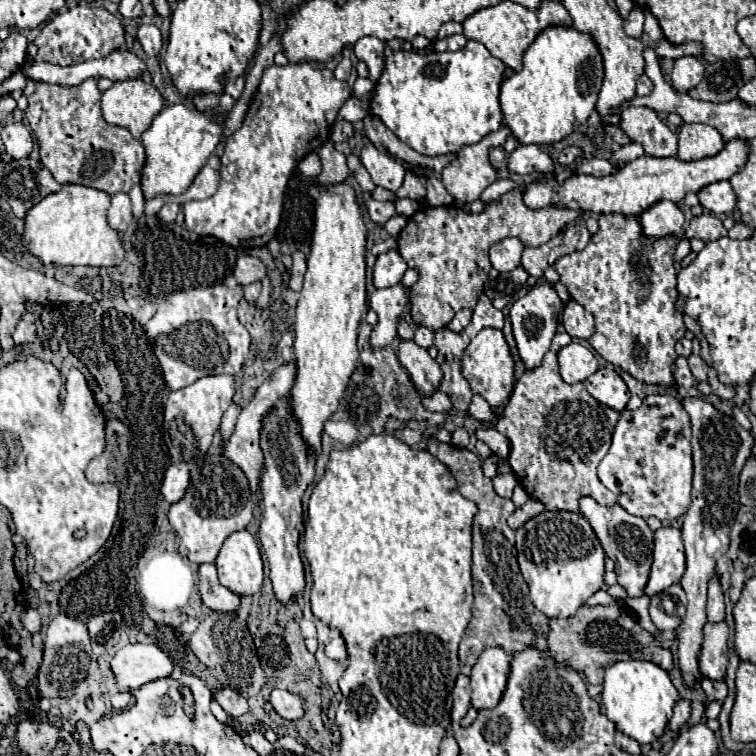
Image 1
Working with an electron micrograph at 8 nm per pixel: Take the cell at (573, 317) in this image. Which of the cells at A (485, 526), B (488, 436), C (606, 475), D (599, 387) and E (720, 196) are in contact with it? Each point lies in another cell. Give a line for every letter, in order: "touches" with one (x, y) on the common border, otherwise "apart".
A: apart
B: apart
C: apart
D: apart
E: apart

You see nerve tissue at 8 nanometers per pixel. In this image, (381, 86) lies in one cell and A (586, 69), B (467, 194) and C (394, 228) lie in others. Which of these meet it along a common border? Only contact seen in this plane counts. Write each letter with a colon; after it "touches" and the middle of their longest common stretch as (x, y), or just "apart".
A: touches (499, 102)
B: touches (480, 140)
C: apart

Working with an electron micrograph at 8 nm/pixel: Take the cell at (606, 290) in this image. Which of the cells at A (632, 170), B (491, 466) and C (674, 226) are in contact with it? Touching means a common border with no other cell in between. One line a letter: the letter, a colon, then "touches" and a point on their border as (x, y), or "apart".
A: touches (615, 212)
B: apart
C: touches (652, 236)

